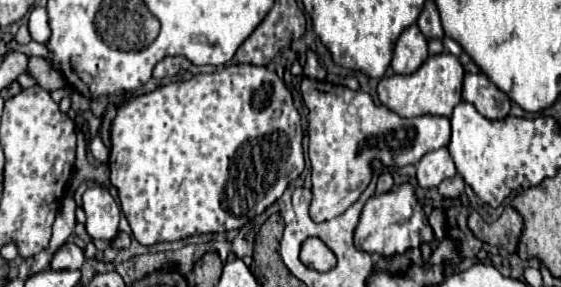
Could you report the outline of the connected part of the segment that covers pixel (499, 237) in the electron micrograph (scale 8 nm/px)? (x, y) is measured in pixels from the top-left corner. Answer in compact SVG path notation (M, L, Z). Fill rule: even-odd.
M506 207L492 225L484 225L480 229L478 237L490 245L504 247L508 253L514 253L522 227L524 227L522 215L514 207Z

